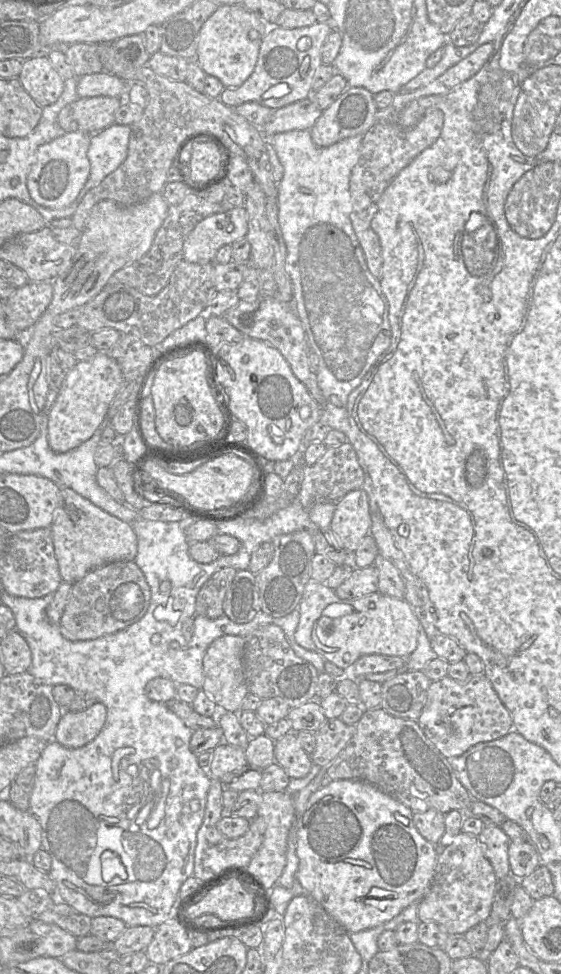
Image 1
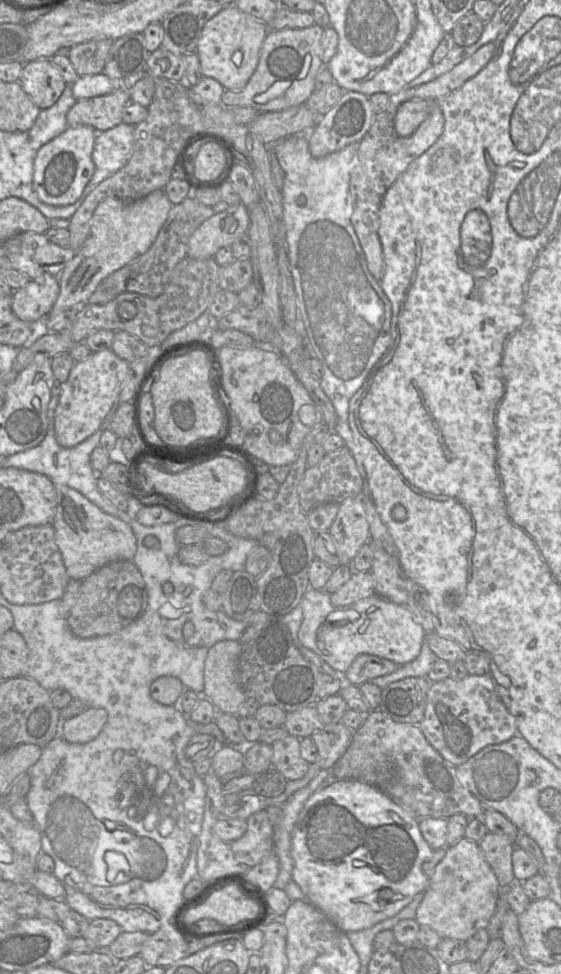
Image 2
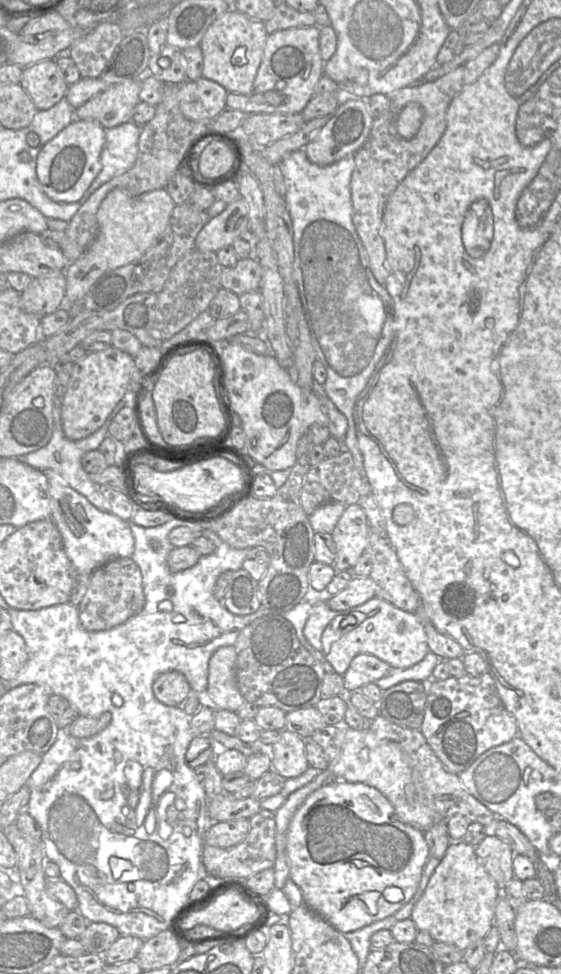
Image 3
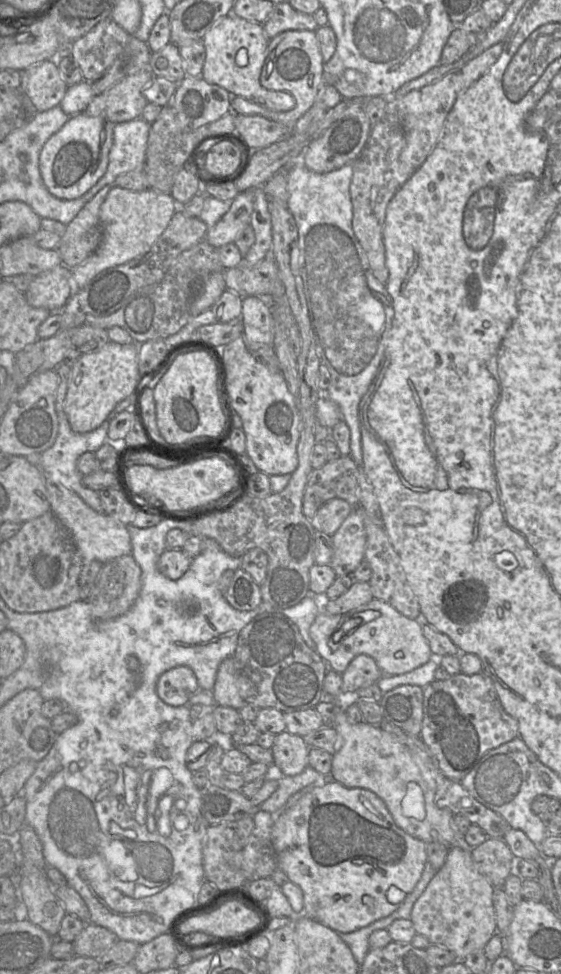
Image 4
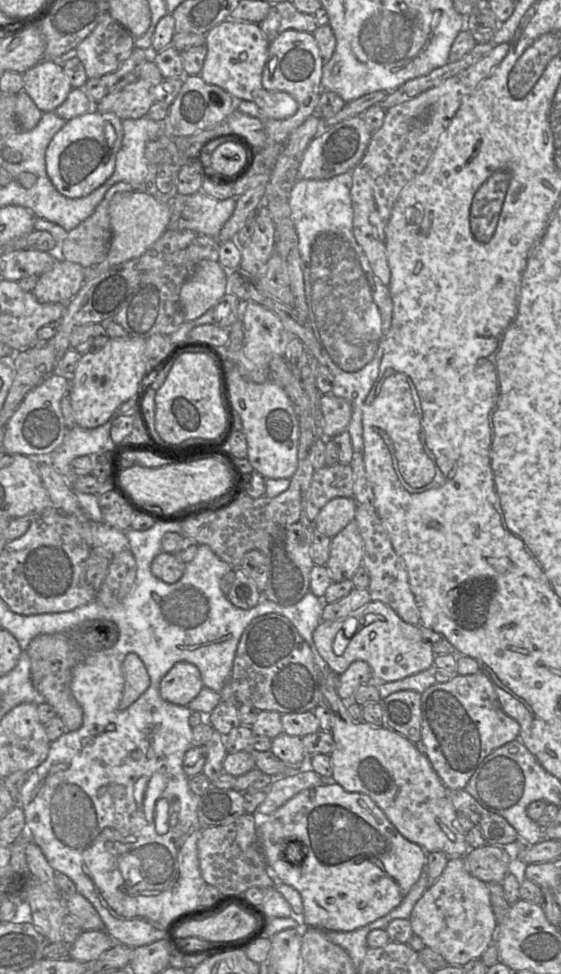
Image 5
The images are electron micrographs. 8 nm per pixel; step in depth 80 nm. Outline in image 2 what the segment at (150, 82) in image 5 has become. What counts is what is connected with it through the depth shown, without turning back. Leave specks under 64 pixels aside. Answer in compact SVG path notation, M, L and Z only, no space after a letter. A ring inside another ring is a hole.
M119 85L107 95L77 100L67 113L68 127L91 126L97 132L111 129L123 123L123 111L130 102L130 85Z

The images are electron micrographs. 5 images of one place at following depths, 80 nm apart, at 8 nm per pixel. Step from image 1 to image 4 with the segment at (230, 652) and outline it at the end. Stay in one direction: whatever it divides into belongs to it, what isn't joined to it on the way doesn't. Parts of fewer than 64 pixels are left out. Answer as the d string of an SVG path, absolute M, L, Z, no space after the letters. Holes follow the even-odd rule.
M233 657L226 658L219 665L212 694L216 705L239 710L246 704L236 686Z

